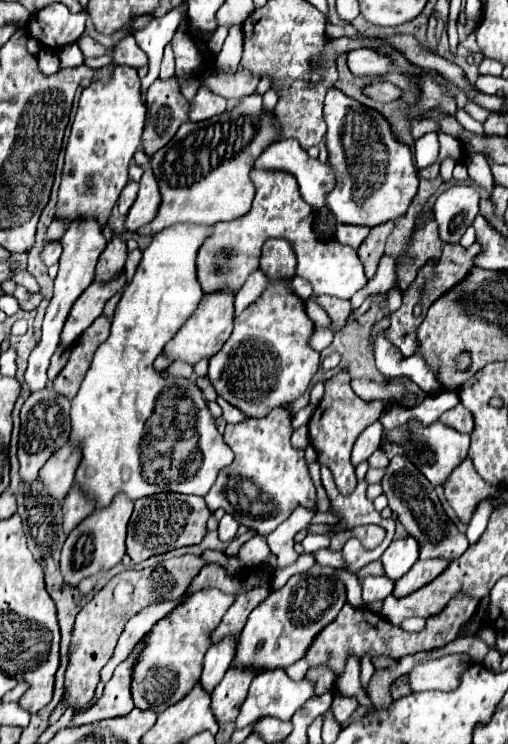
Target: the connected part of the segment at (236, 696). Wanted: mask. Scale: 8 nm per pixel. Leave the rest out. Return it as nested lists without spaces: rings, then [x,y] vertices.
[[[230,668],[222,682],[212,692],[212,714],[218,724],[234,722],[240,710],[240,702],[244,702],[248,694],[248,686],[254,678],[254,670],[236,670]]]

